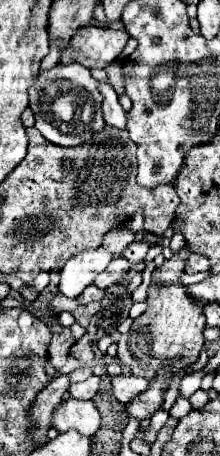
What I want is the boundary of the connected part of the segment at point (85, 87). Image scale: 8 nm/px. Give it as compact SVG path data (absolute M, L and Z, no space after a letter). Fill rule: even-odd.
M70 63L70 65L56 65L52 69L40 71L38 77L32 81L32 85L28 89L28 95L30 95L30 109L34 111L34 117L36 117L34 127L42 133L44 139L52 141L54 145L62 145L62 147L80 145L80 143L88 141L96 131L100 131L104 127L102 109L100 109L100 93L96 89L96 79L90 75L90 71L84 65ZM62 99L66 101L66 105L62 105L64 109L58 105Z

